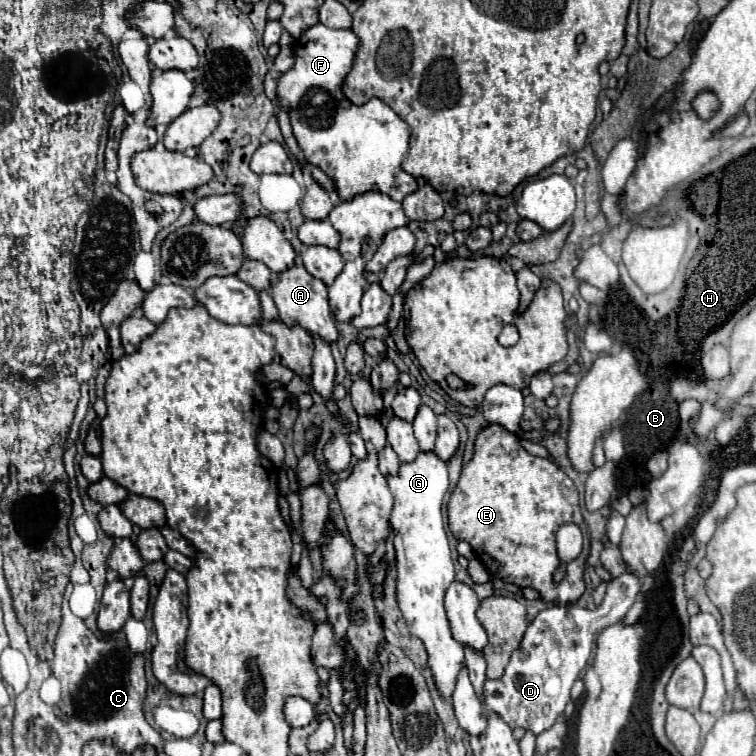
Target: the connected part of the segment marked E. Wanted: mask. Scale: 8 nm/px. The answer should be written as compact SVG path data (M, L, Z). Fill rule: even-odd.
M490 423L478 433L476 443L474 443L474 455L470 463L464 465L458 485L452 491L450 501L448 501L448 525L450 525L450 531L456 535L456 539L470 543L470 547L474 549L474 555L486 565L492 577L514 583L518 587L532 587L540 591L544 601L554 601L554 603L576 603L580 595L584 593L584 565L586 565L586 557L590 551L590 535L588 535L588 527L580 511L576 485L550 459L530 455L520 445L518 437L510 433L508 429L504 429L502 425ZM566 523L576 523L582 529L584 551L578 559L568 563L568 573L564 581L554 585L552 575L560 563L556 555L554 535Z

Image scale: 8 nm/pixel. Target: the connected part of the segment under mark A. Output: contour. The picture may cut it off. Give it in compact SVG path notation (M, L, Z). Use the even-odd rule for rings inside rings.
M292 265L286 271L280 271L276 279L272 279L272 297L284 323L298 323L308 333L320 335L326 343L338 339L336 323L328 307L328 287L320 279L312 277L302 265Z

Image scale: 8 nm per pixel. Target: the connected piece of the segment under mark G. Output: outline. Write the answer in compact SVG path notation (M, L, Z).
M420 451L412 463L402 463L396 475L386 475L386 481L394 495L390 521L396 547L398 605L410 633L420 637L426 645L428 663L440 695L450 699L456 675L464 663L464 647L452 639L444 611L444 591L454 581L454 563L442 521L442 499L448 491L448 469L434 451Z

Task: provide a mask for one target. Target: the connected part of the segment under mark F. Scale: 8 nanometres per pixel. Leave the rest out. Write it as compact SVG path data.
M316 23L302 33L294 49L296 63L278 81L278 105L290 115L294 137L302 147L306 161L318 165L332 177L332 181L336 183L336 193L342 201L350 201L352 197L368 191L380 191L396 201L402 201L406 195L414 193L418 189L416 179L400 167L402 155L408 151L410 127L380 99L370 99L364 105L354 105L346 101L342 93L342 81L352 69L352 59L358 49L356 33L350 29L330 29L322 23Z

